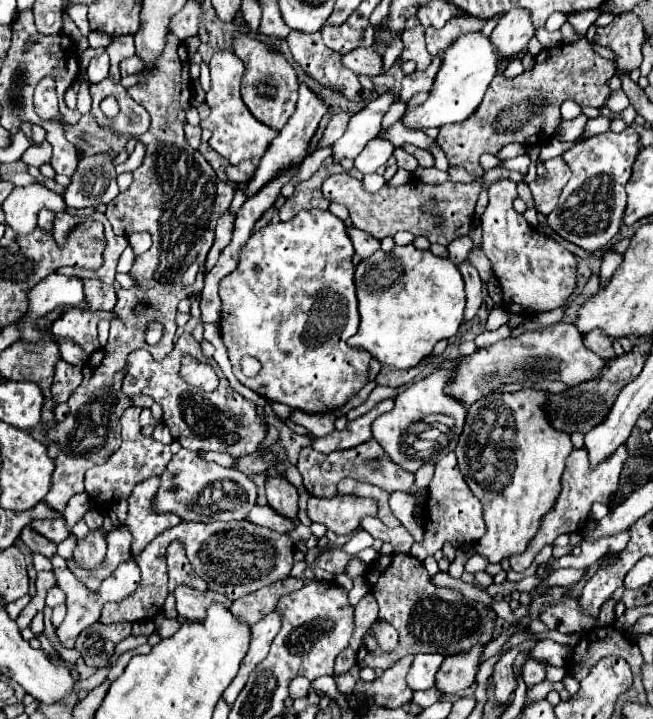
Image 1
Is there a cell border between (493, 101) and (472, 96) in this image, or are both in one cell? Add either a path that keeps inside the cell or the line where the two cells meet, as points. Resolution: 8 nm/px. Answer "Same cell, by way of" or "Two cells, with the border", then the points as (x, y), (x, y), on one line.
Two cells, with the border (440, 129), (445, 125), (463, 122), (474, 114), (480, 107), (486, 90), (496, 75)

